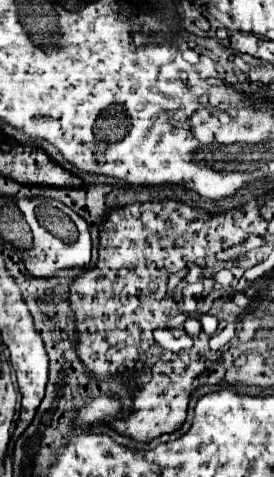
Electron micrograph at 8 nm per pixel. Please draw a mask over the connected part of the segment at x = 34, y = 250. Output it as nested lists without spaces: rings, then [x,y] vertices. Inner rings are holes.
[[[74,216],[78,228],[78,240],[74,244],[64,244],[60,238],[44,230],[38,220],[30,218],[30,228],[34,232],[34,246],[26,252],[26,270],[36,278],[52,278],[54,274],[68,268],[84,268],[90,264],[90,230],[82,216]]]

